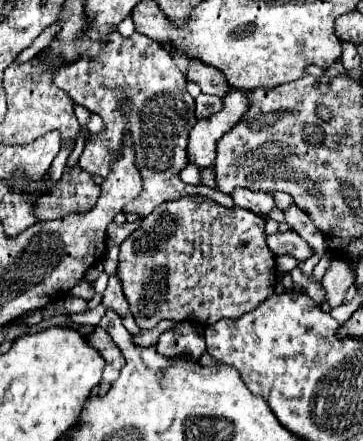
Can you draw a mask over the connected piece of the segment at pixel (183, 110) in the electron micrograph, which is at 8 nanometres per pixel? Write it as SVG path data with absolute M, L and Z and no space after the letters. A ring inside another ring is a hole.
M112 29L112 41L104 45L100 61L84 57L76 61L76 65L72 63L60 67L54 73L54 83L64 89L74 103L98 113L104 121L104 131L92 134L90 143L84 147L80 157L82 169L105 179L122 145L124 131L130 129L134 133L136 167L140 169L144 189L132 203L124 207L124 213L138 213L146 217L164 201L180 199L188 193L200 191L198 187L190 187L180 179L180 171L188 165L188 133L198 119L194 115L194 99L186 91L186 77L164 45L156 45L156 41L144 37L142 33L122 37L118 29ZM122 97L130 97L134 101L134 111L130 117L126 117L126 123L118 109L118 101Z

